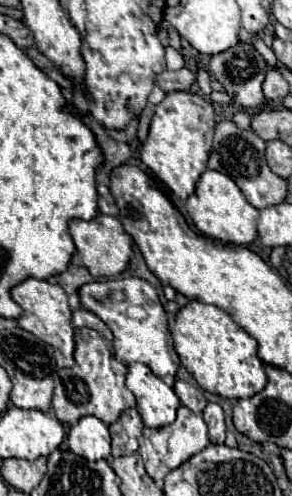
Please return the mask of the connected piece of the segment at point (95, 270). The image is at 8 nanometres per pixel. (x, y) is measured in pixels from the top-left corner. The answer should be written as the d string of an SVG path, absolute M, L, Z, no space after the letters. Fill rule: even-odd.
M97 215L91 221L81 221L81 219L73 219L69 223L69 231L71 237L75 241L77 253L83 261L83 265L89 269L89 273L93 277L115 277L119 273L123 273L123 269L129 263L129 255L131 255L131 237L123 231L123 225L117 217L111 215Z

